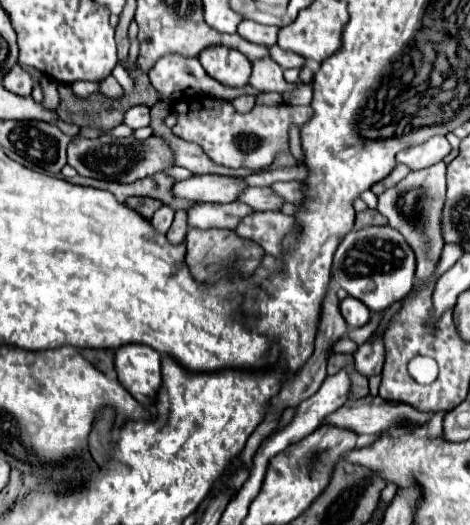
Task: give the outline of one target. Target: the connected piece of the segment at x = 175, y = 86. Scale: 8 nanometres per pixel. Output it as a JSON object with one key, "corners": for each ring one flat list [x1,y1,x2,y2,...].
{"corners":[[180,55,162,57,162,61,158,61,152,67,152,73,148,77,152,85,158,89,158,93,164,97,170,97,172,93,186,89,194,89,200,95,216,99,234,99,245,94,257,97,260,93,250,85,247,85,246,89,224,89,224,85,208,77,198,59]]}

